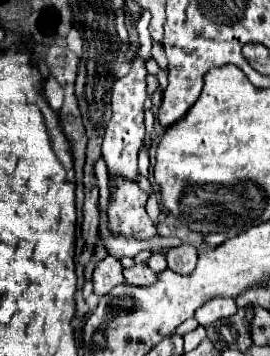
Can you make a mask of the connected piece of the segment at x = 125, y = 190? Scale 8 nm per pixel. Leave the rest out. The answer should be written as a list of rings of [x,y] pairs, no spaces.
[[[117,179],[115,193],[109,199],[109,229],[115,235],[147,239],[157,235],[153,221],[145,211],[147,193],[137,183]]]

